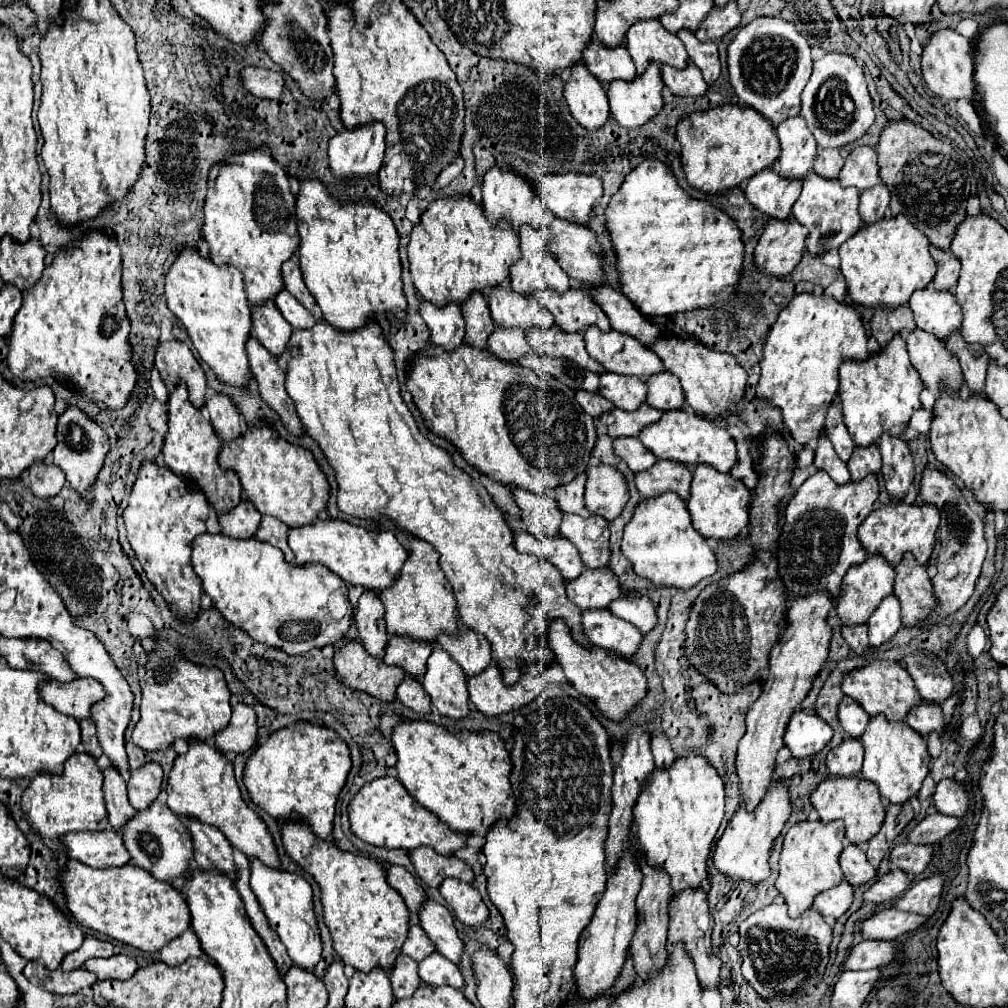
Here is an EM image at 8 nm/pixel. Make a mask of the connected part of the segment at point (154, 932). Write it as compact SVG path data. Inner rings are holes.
M68 859L60 867L58 885L62 887L70 915L80 925L142 951L160 951L190 925L190 909L180 891L176 891L172 883L152 877L134 863L94 869L76 859Z

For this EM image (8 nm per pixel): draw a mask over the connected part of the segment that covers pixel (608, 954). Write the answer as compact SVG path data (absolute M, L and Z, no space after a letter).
M624 853L618 869L610 873L606 891L596 905L592 921L588 923L588 927L584 929L580 937L580 951L578 951L578 963L574 969L574 977L576 977L576 993L584 1001L598 999L602 993L606 993L616 983L622 971L632 935L636 931L634 899L640 891L640 883L642 883L642 873L640 873L640 867L634 855Z

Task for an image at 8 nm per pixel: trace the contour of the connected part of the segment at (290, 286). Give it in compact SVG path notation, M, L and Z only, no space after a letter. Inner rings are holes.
M296 257L292 261L286 261L284 263L284 269L282 269L282 275L284 275L284 285L286 285L286 291L292 293L292 297L296 297L296 301L306 307L306 309L312 309L316 305L316 301L312 299L312 295L308 293L304 281L302 281L302 271L298 267L298 261Z

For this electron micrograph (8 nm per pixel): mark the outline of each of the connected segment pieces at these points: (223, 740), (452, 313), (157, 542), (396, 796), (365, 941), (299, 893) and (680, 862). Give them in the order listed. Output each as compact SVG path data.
M236 703L232 709L232 719L226 729L222 729L216 739L214 747L220 753L246 753L254 747L256 741L256 713L252 707L244 703Z
M420 297L420 315L430 329L430 341L442 347L446 353L458 349L464 341L464 317L458 305L448 305L448 309L432 309L428 301Z
M144 463L138 471L138 479L128 497L128 507L124 509L124 525L128 543L134 549L148 581L162 595L178 619L194 621L200 613L202 585L200 579L190 569L192 541L206 533L206 517L210 505L206 497L192 489L192 485L170 469L160 471L156 463Z
M388 775L366 783L350 801L348 815L354 835L376 847L414 851L416 847L426 845L440 855L454 855L468 839L466 835L450 831L450 827L442 823L432 811L418 805L396 777Z
M284 823L282 843L286 853L310 873L320 887L322 917L332 935L334 957L362 973L370 973L374 967L390 973L408 937L410 911L400 893L386 883L382 865L368 857L340 851L330 841L318 841L312 829L302 823Z
M252 861L252 875L250 875L250 887L260 901L260 909L264 911L268 925L280 941L284 943L292 963L300 969L312 971L316 963L320 961L322 953L322 941L320 931L316 925L316 917L312 911L312 887L306 879L300 875L290 875L280 869L268 869L266 865L260 865L258 861Z
M690 757L674 761L672 767L654 771L644 785L644 791L634 807L634 825L640 847L646 853L646 861L654 869L662 869L670 875L672 895L678 895L684 889L700 889L702 883L708 879L708 859L712 851L712 843L716 831L724 817L724 783L720 781L718 773L704 761L704 757Z

